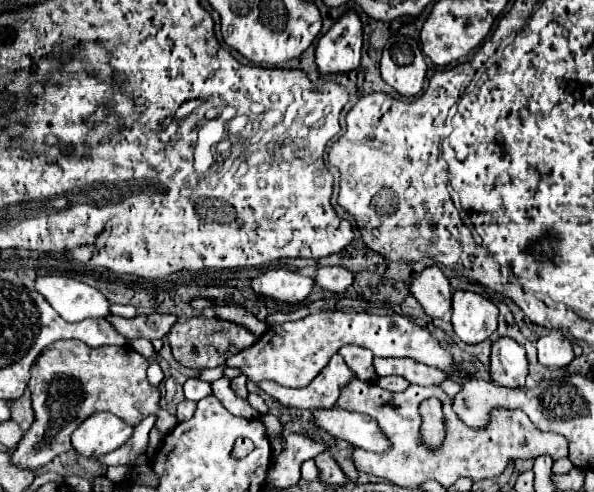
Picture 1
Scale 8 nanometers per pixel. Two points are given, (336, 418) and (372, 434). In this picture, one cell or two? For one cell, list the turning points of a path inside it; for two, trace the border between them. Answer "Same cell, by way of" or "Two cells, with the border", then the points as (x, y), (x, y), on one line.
Same cell, by way of (354, 425)

